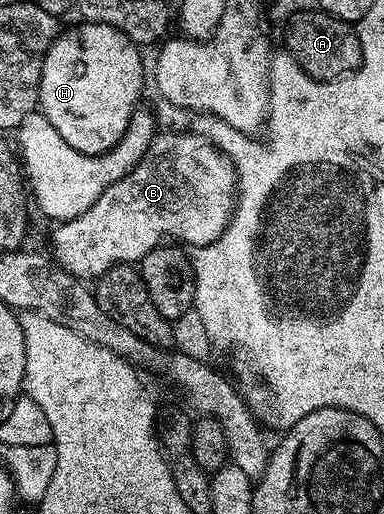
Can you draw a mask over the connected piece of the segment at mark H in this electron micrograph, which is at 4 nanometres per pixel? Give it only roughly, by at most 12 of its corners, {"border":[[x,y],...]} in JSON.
{"border":[[79,21],[45,53],[38,110],[77,153],[121,141],[140,48]]}

